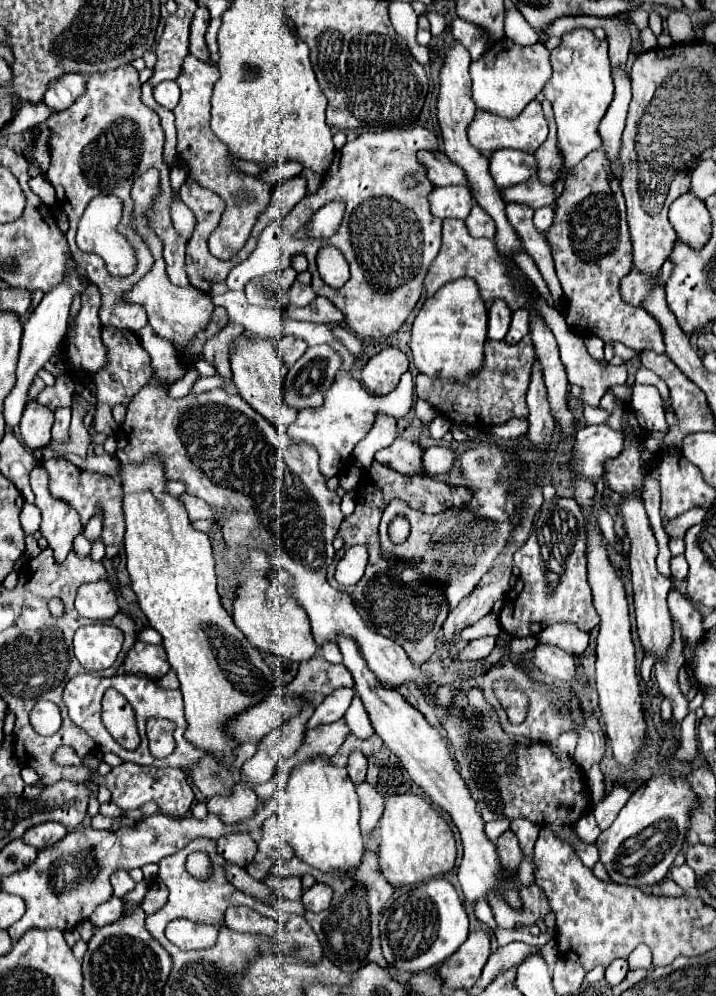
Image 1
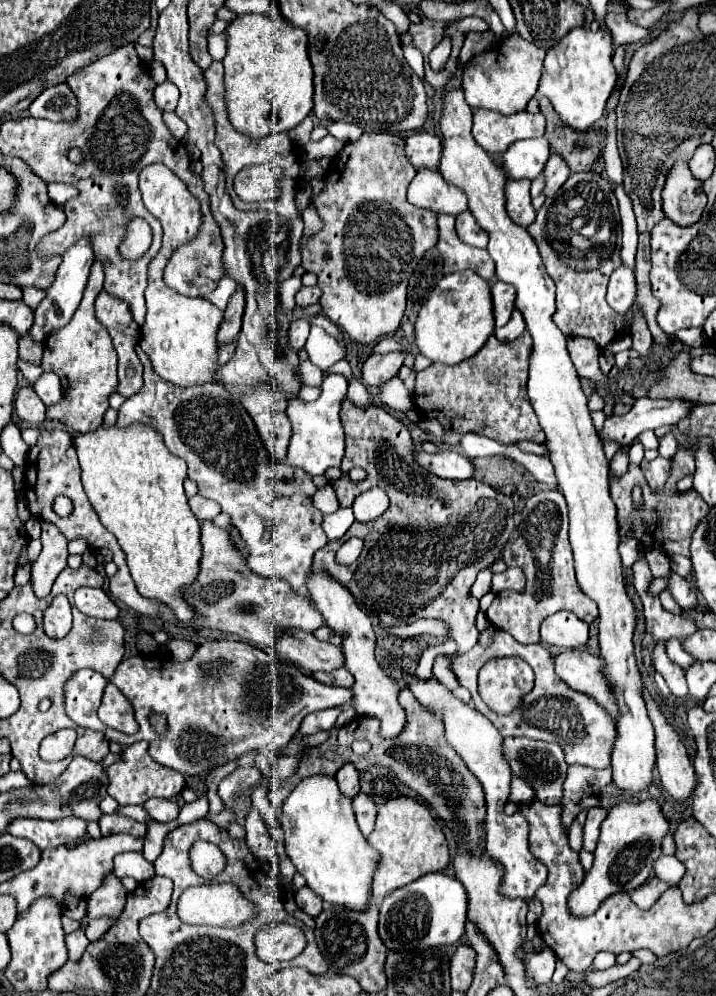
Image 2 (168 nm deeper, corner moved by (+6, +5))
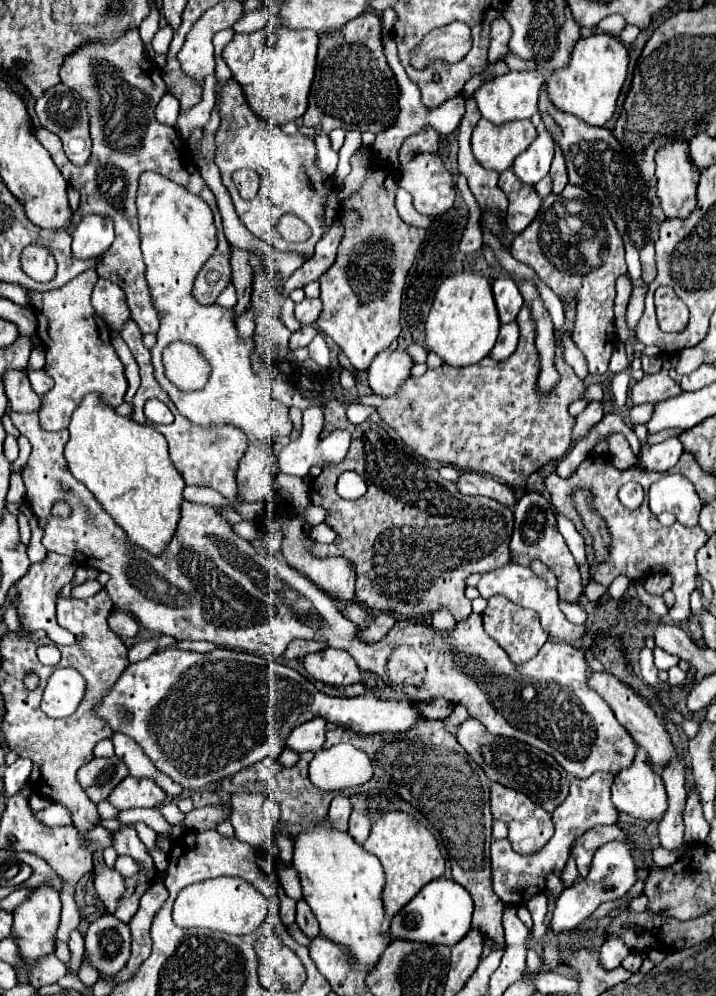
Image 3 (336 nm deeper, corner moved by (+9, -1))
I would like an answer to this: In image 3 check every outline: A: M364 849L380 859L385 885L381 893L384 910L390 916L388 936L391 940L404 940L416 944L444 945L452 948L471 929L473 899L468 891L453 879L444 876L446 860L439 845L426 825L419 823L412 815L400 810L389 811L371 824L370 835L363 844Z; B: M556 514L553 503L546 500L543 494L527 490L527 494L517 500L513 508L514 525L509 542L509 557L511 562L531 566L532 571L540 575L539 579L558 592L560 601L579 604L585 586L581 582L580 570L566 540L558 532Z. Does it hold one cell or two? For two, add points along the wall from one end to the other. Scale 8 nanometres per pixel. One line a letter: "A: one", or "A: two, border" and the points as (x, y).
A: two, border (443, 876), (428, 882), (391, 918)
B: two, border (531, 565), (536, 559), (540, 561), (556, 577), (555, 588)

